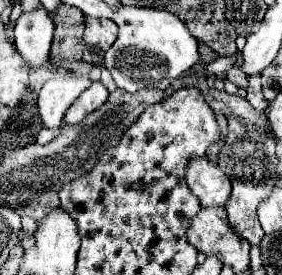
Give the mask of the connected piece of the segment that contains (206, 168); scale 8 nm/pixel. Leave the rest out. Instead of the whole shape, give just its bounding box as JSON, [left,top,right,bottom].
[185,158,231,206]

